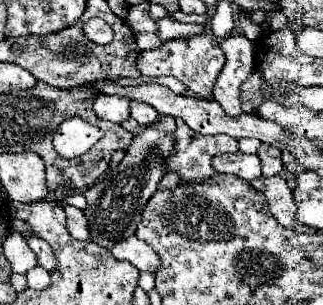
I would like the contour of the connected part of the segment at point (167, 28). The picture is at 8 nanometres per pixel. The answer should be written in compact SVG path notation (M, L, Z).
M163 17L163 19L159 19L159 21L157 21L157 27L159 27L157 37L159 37L161 41L173 41L173 39L179 39L179 37L189 39L189 37L193 37L193 35L201 35L203 29L205 29L205 25L187 25L187 23L175 21L173 17Z

